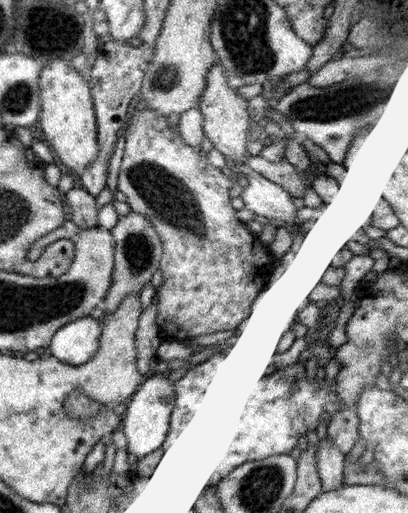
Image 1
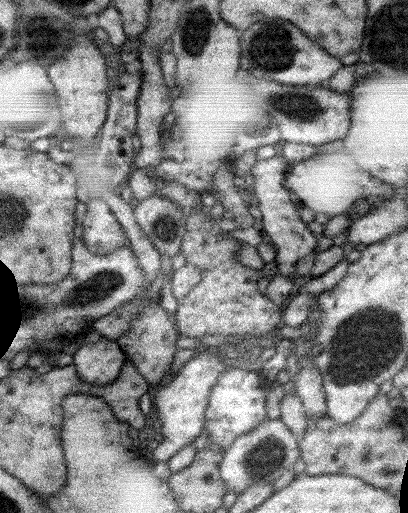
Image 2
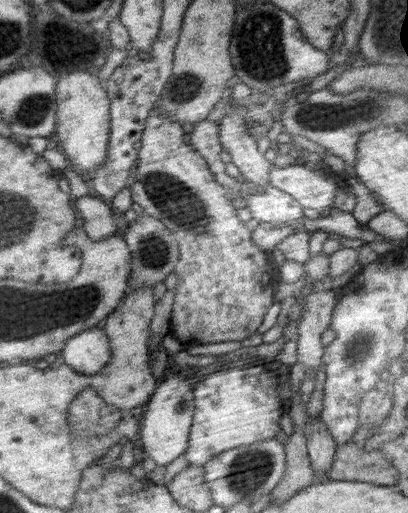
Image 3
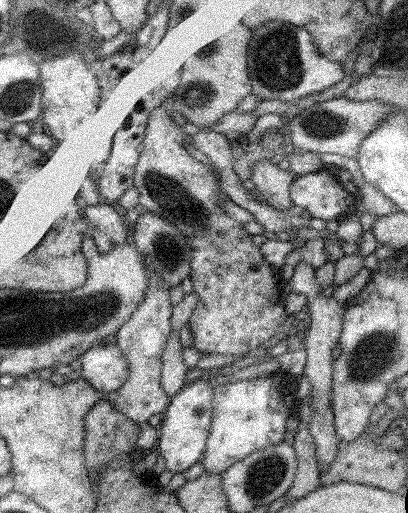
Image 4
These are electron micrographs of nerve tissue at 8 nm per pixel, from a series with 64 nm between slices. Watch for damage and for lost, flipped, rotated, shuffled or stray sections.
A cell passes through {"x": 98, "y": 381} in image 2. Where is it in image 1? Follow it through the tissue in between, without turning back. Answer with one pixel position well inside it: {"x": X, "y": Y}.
{"x": 78, "y": 341}

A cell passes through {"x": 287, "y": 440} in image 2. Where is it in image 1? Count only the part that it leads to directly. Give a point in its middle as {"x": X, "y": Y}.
{"x": 253, "y": 491}

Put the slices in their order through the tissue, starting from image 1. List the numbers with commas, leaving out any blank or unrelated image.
1, 3, 4, 2

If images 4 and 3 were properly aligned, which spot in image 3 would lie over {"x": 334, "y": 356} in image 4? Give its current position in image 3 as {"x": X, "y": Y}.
{"x": 323, "y": 347}

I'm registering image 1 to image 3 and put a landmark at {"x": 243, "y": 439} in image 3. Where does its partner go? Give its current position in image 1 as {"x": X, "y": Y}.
{"x": 260, "y": 451}

